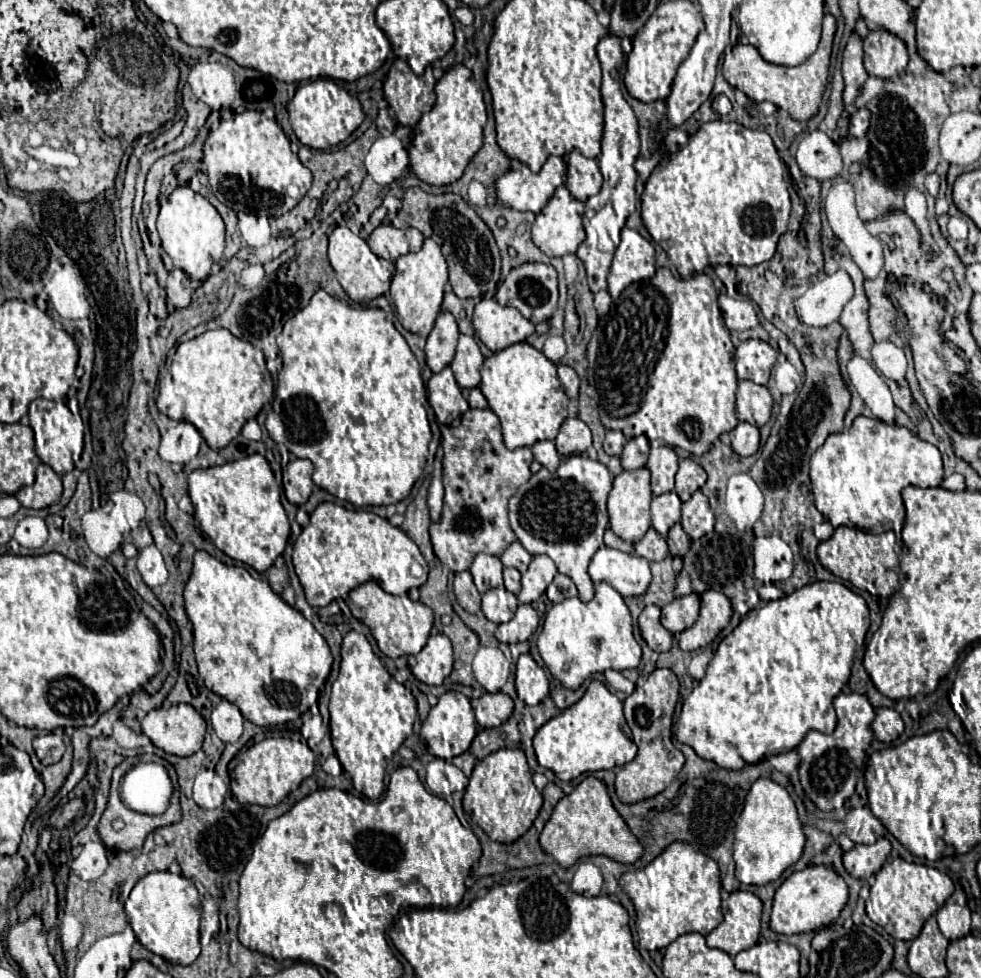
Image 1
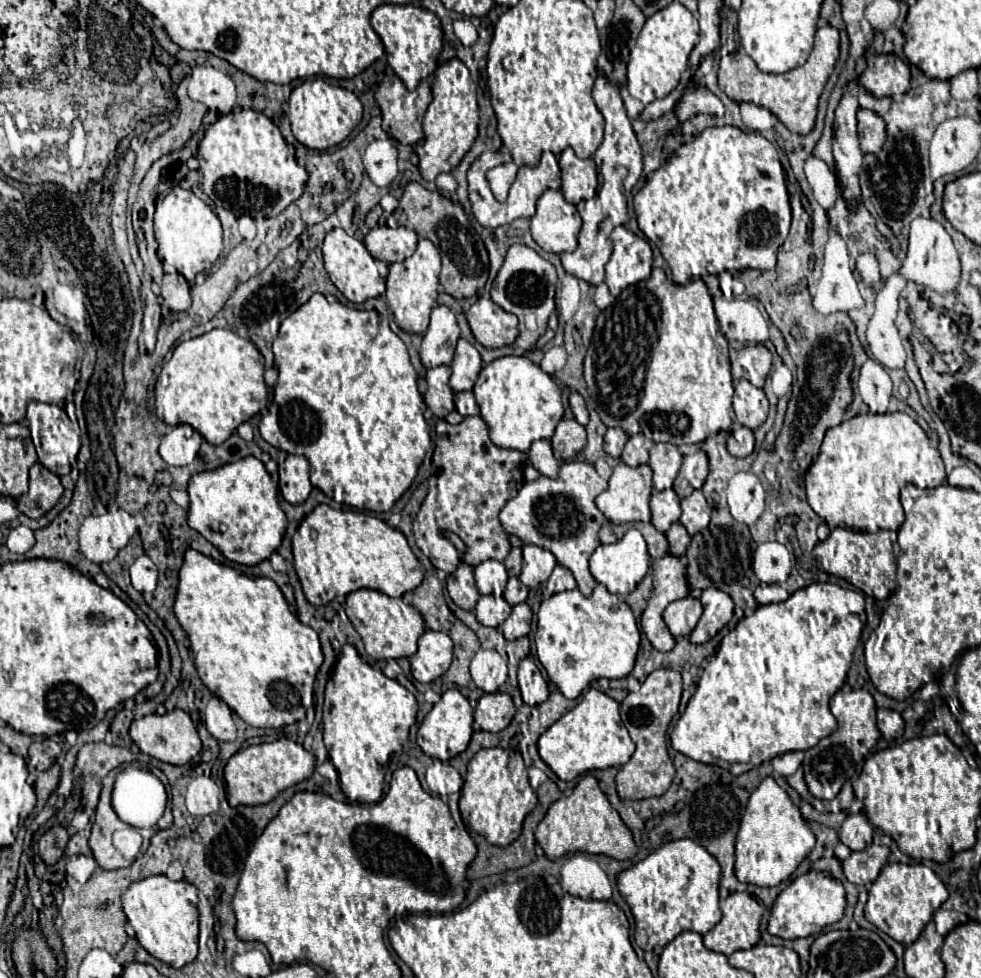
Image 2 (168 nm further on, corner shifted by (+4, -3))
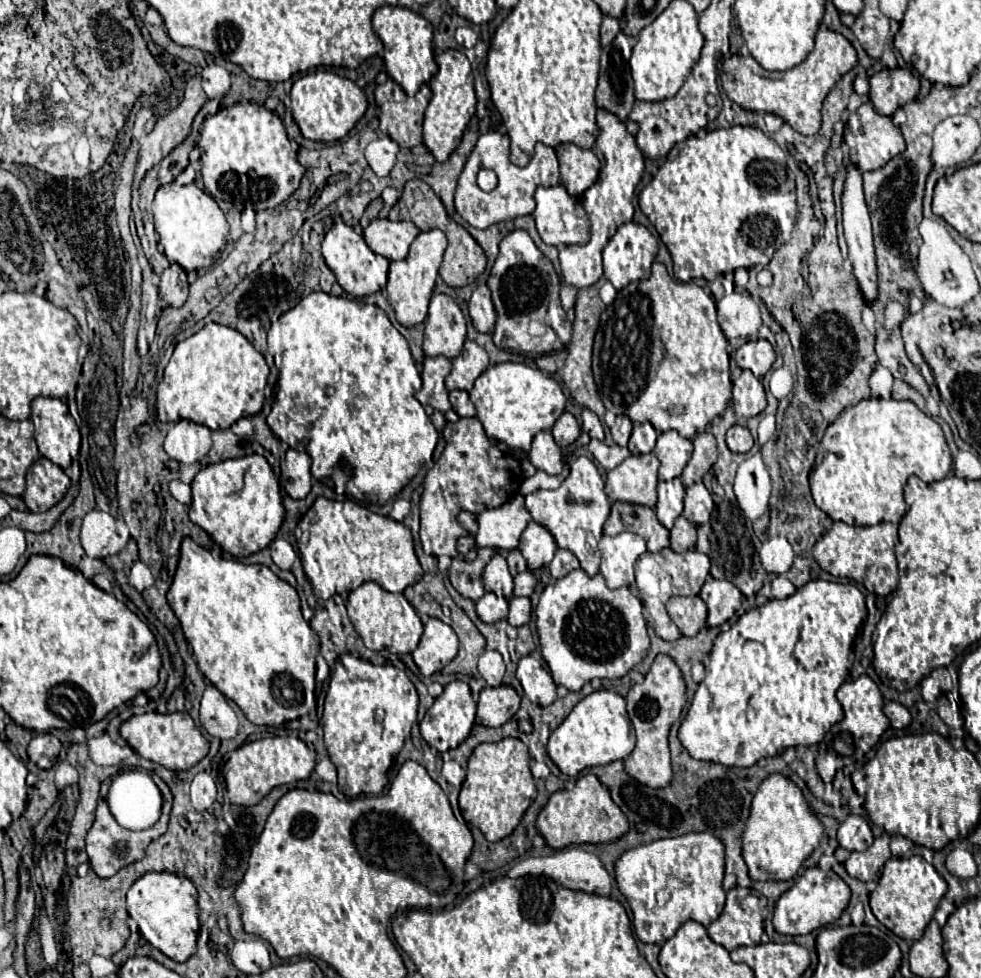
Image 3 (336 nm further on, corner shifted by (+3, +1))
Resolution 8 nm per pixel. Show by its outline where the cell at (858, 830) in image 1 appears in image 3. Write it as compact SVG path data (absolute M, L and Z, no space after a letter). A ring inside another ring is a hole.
M849 815L837 831L837 841L847 851L865 851L873 843L873 833L863 817Z

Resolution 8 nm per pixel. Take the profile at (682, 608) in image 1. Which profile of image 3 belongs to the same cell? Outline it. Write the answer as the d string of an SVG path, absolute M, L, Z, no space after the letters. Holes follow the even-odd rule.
M671 597L667 611L679 631L687 637L697 635L707 625L707 605L701 597Z

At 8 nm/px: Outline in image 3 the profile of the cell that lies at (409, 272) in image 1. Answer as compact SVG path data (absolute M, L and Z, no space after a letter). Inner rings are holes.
M431 229L415 237L415 241L409 247L409 255L403 261L391 261L389 281L387 281L385 291L387 291L387 301L393 305L397 321L403 327L415 327L425 321L427 305L435 287L435 279L437 279L437 271L439 271L445 247L447 247L445 233L439 229Z

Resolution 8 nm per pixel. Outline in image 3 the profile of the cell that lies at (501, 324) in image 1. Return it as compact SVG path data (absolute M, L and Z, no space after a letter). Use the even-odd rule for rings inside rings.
M479 285L469 301L469 315L477 331L491 333L495 327L495 309L491 303L491 291L487 285Z

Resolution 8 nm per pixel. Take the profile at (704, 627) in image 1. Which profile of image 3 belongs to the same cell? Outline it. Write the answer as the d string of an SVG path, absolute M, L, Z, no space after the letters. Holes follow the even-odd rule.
M713 577L705 581L699 597L705 601L709 609L709 617L707 617L709 627L717 627L729 621L735 615L735 611L741 607L741 599L743 599L741 591L731 581L713 579Z

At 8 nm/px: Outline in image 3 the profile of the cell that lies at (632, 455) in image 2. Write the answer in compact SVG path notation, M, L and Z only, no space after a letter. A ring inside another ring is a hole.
M637 423L629 439L629 449L631 453L649 453L655 449L655 439L657 439L657 433L651 423Z

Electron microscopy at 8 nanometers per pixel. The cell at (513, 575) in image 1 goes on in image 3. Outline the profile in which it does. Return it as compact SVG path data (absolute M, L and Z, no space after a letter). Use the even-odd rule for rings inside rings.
M531 571L519 573L515 577L515 591L513 591L513 595L515 597L521 597L521 595L529 597L533 593L533 589L535 589L535 583L537 583L537 579L535 579L535 575Z

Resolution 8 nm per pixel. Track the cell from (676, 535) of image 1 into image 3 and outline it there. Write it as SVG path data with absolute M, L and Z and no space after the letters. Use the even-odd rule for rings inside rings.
M679 517L675 521L675 527L671 529L671 549L673 551L687 551L693 549L697 543L697 535L695 535L695 525L689 523L685 517Z

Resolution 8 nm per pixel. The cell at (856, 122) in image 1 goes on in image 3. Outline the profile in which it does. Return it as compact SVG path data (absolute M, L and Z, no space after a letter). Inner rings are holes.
M871 101L863 103L855 113L849 113L847 123L845 123L845 135L843 135L845 145L849 147L849 161L855 165L861 173L865 171L877 171L885 167L893 157L905 151L905 139L901 131L891 123L889 117L883 117L875 113Z

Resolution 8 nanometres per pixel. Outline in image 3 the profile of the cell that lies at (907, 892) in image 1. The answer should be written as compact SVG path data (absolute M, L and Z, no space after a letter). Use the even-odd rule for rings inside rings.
M913 855L909 859L889 859L875 891L871 893L871 911L879 923L891 929L897 937L905 941L917 941L933 919L933 913L945 891L945 879L921 855Z

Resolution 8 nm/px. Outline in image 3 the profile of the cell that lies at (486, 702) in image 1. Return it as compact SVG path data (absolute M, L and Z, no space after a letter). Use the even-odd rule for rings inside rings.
M509 685L485 687L479 695L477 717L487 727L501 727L517 713L519 703L521 703L521 697Z

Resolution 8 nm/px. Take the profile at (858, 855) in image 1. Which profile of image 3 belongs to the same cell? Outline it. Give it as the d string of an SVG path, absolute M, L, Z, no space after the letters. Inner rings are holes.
M881 835L869 849L861 853L851 853L851 857L843 865L847 873L859 881L877 881L889 857L891 857L889 835Z

